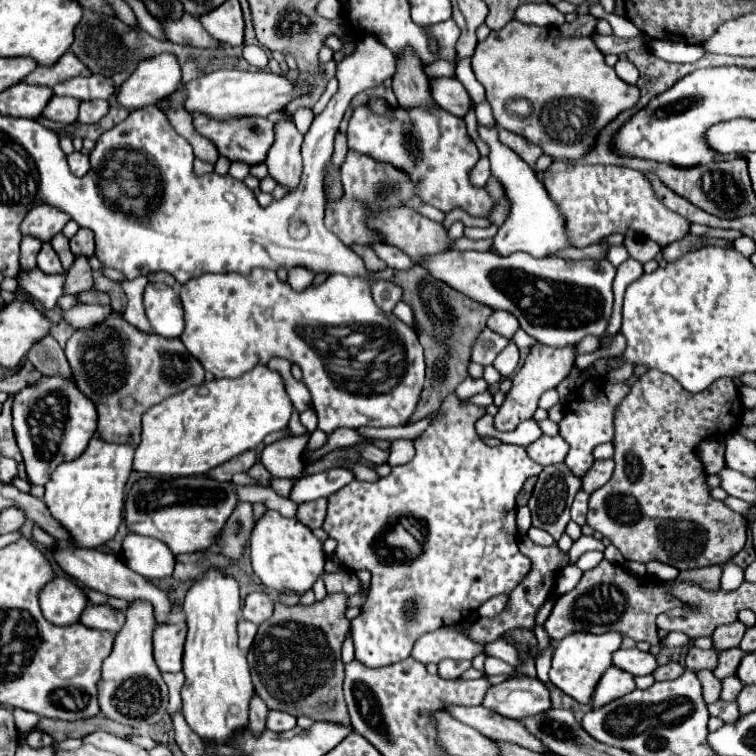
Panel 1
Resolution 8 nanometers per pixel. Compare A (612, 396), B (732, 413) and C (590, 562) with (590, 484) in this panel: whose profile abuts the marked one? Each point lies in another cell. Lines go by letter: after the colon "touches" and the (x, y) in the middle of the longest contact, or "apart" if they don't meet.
A: touches (588, 468)
B: touches (609, 479)
C: apart

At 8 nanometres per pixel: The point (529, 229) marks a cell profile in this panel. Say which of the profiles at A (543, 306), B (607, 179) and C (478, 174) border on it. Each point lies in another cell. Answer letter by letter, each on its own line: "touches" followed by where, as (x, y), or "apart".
A: touches (524, 252)
B: touches (556, 207)
C: touches (489, 165)

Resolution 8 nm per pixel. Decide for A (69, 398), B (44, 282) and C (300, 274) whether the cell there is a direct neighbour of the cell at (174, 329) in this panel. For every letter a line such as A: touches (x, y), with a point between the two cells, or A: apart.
A: apart
B: apart
C: apart

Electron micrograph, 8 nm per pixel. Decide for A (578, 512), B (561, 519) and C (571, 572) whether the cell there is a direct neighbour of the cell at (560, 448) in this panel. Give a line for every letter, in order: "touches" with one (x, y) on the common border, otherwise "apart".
A: apart
B: touches (552, 463)
C: apart

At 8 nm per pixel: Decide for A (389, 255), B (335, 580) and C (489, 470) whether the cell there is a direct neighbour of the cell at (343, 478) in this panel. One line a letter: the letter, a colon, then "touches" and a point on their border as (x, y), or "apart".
A: apart
B: apart
C: touches (340, 488)

